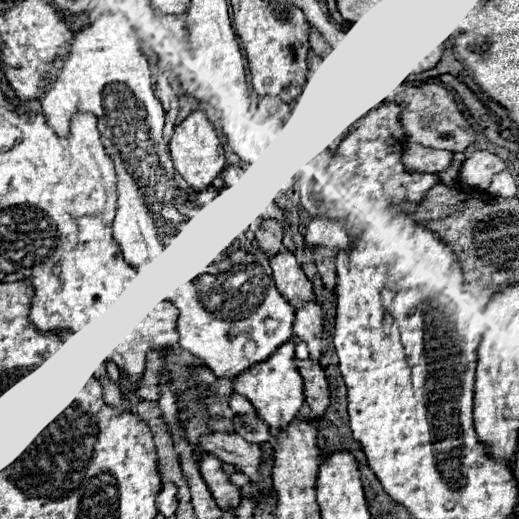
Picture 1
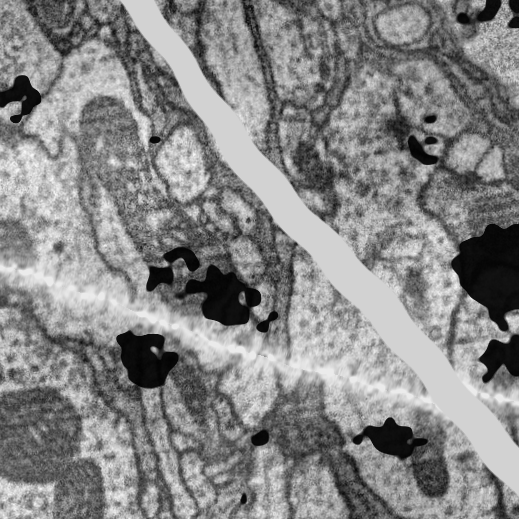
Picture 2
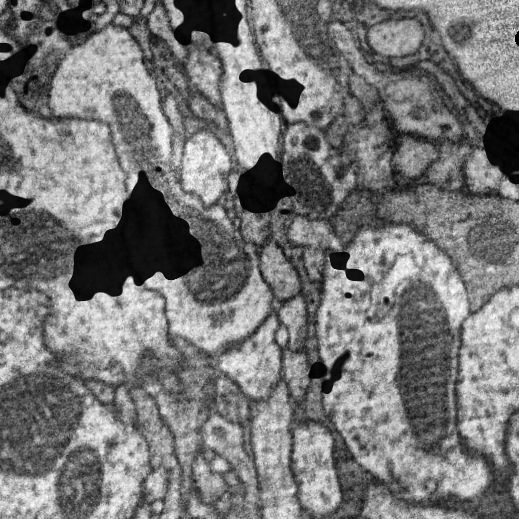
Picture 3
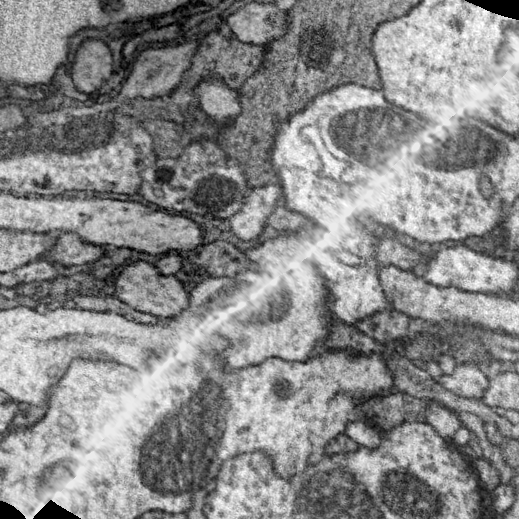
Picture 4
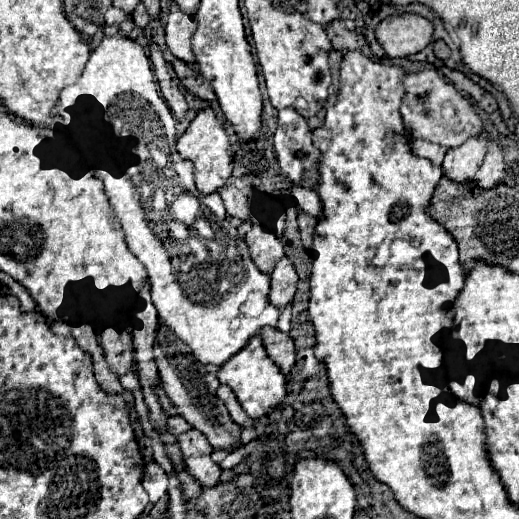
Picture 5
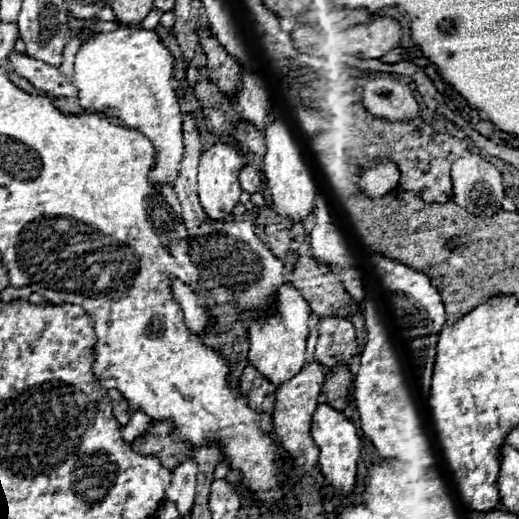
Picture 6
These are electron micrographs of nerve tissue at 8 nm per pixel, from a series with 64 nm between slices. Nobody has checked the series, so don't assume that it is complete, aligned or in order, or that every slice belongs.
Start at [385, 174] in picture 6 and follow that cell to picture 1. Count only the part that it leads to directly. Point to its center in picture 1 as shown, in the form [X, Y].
[417, 158]

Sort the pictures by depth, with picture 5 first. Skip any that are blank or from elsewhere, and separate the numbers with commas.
5, 2, 1, 3, 4, 6

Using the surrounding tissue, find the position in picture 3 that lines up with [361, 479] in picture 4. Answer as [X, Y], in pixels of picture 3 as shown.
[79, 427]

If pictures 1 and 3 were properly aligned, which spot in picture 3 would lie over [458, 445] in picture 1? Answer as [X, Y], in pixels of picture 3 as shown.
[439, 426]

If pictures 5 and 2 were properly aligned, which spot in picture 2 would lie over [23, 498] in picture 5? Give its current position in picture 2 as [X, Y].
[30, 504]

